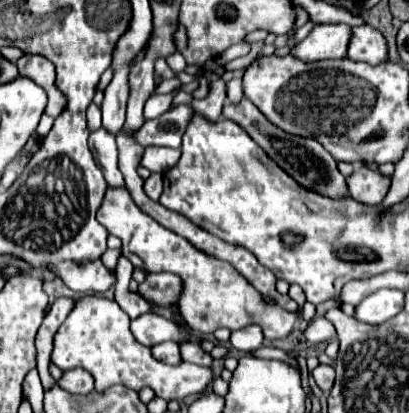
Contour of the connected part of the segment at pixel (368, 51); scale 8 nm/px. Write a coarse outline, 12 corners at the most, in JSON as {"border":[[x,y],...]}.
{"border":[[353,27],[347,57],[371,65],[387,59],[385,37]]}

